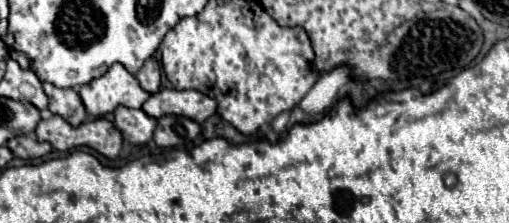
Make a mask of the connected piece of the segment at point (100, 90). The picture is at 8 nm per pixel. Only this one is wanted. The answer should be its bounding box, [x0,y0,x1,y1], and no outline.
[76,64,150,118]

